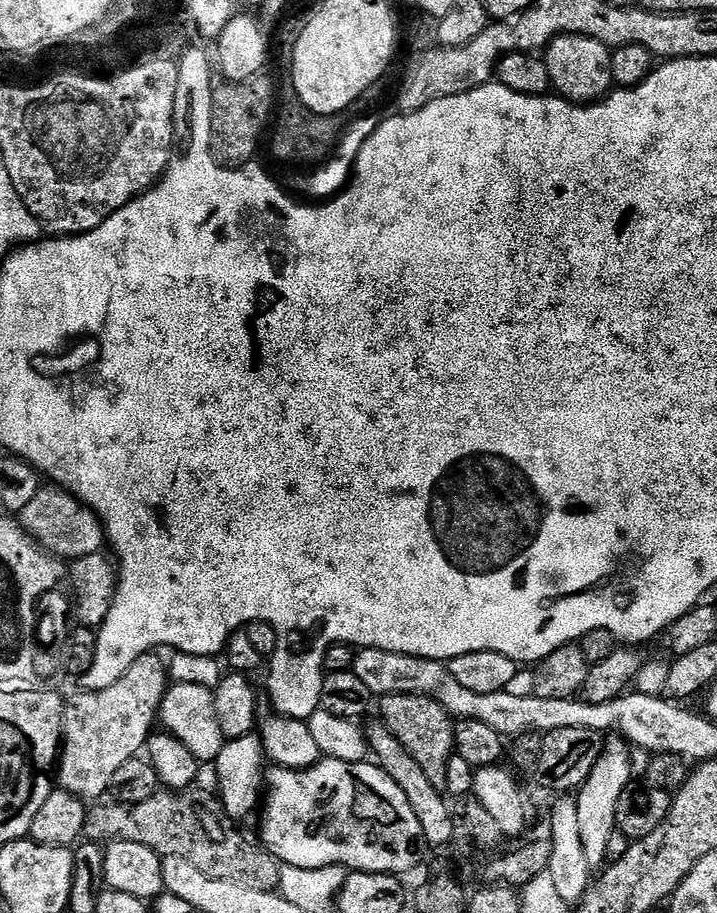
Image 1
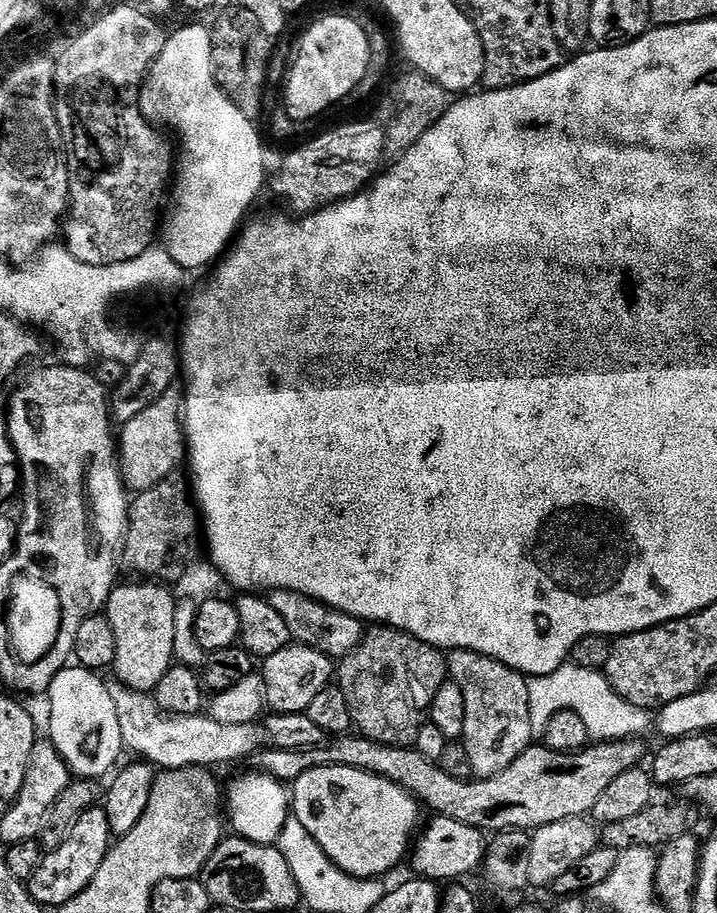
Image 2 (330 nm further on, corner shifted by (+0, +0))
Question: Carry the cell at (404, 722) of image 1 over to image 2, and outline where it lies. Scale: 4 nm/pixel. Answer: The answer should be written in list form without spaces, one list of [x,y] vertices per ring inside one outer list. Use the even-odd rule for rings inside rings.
[[[387,626],[369,627],[364,633],[364,641],[338,664],[338,686],[342,694],[346,694],[346,706],[350,706],[350,718],[355,731],[379,744],[403,748],[415,745],[418,730],[426,722],[428,707],[434,702],[434,694],[447,679],[448,662],[441,649]]]

